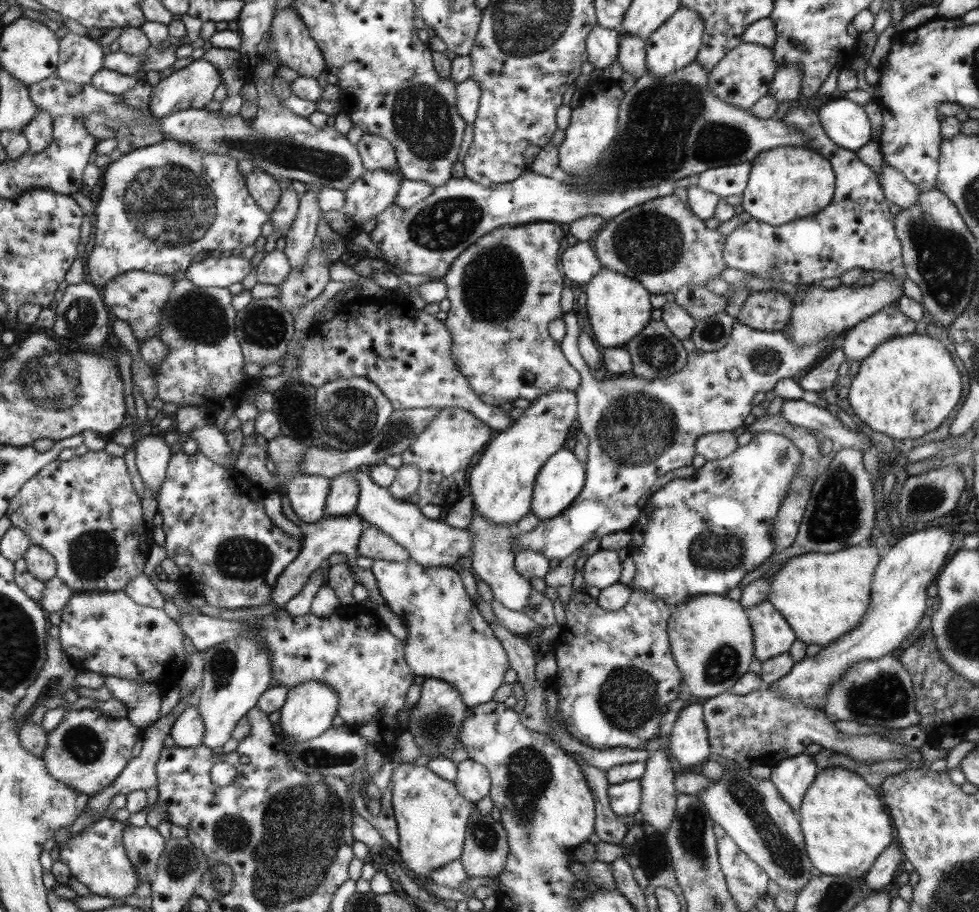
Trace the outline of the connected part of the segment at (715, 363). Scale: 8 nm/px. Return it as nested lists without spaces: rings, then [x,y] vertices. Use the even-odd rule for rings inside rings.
[[[572,312],[564,313],[563,318],[564,324],[566,325],[564,338],[561,340],[561,346],[563,354],[567,357],[567,361],[571,363],[576,370],[582,375],[582,381],[580,381],[579,389],[576,391],[576,395],[578,396],[578,406],[579,406],[579,414],[576,422],[576,427],[579,431],[581,431],[586,437],[588,444],[586,449],[588,451],[587,456],[587,484],[584,485],[584,490],[580,492],[579,496],[574,500],[573,504],[570,508],[566,509],[562,514],[555,516],[554,518],[550,518],[548,520],[539,521],[538,525],[532,530],[532,532],[521,534],[519,532],[516,533],[514,537],[514,550],[515,553],[522,552],[523,550],[530,549],[534,552],[539,552],[543,554],[549,561],[550,560],[564,560],[568,558],[570,554],[574,551],[578,551],[582,545],[594,538],[602,538],[605,535],[614,534],[622,531],[630,531],[632,526],[635,525],[635,522],[638,520],[638,517],[641,513],[641,508],[638,507],[638,500],[640,500],[640,496],[646,493],[650,486],[654,484],[654,482],[664,476],[666,473],[676,470],[682,467],[692,466],[692,462],[694,456],[696,455],[696,451],[694,450],[694,446],[696,446],[696,440],[700,438],[700,436],[704,436],[704,434],[716,433],[716,432],[737,432],[739,433],[742,429],[742,424],[744,424],[744,420],[746,420],[746,416],[750,414],[750,410],[752,410],[752,400],[754,400],[754,394],[758,394],[758,392],[767,393],[770,391],[775,391],[775,386],[778,384],[779,380],[783,378],[792,378],[792,376],[796,376],[800,370],[804,370],[808,364],[812,364],[816,358],[818,358],[818,354],[824,350],[824,346],[828,346],[828,344],[832,344],[832,340],[836,336],[827,336],[825,340],[819,342],[818,344],[811,344],[810,346],[795,346],[795,342],[791,341],[791,338],[787,337],[785,331],[761,331],[756,330],[753,327],[749,327],[745,323],[740,323],[736,321],[733,326],[733,331],[731,332],[728,344],[725,344],[720,350],[712,351],[712,352],[704,352],[704,351],[692,351],[692,353],[688,353],[688,362],[685,368],[680,370],[680,372],[676,374],[666,375],[664,378],[638,378],[637,376],[633,378],[624,378],[621,375],[611,376],[608,375],[603,380],[597,380],[592,375],[592,368],[587,365],[587,362],[583,359],[583,355],[579,350],[579,338],[580,332],[582,332],[582,328],[580,328],[580,324],[578,324],[578,318],[576,318],[576,314],[572,314]],[[732,368],[736,368],[738,372],[740,372],[740,377],[736,380],[732,380],[730,378],[730,370]]]

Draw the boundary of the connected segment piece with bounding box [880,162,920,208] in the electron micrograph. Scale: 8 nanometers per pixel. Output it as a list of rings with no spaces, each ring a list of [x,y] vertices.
[[[885,162],[882,168],[880,183],[883,183],[883,192],[887,200],[900,208],[910,208],[917,204],[920,191],[915,184],[908,182],[900,171],[890,168]]]

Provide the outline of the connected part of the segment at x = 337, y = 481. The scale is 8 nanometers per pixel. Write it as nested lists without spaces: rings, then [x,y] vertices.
[[[351,472],[331,480],[331,493],[327,498],[326,514],[330,517],[354,513],[359,499],[360,485]]]

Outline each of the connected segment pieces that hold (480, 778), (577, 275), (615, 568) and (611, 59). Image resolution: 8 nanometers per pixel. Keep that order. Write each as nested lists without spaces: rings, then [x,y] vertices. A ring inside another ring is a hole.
[[[469,758],[457,765],[457,777],[454,783],[468,802],[475,805],[480,799],[489,796],[491,789],[489,772],[484,766]]]
[[[578,241],[575,245],[566,247],[562,261],[568,280],[574,280],[578,284],[588,284],[603,269],[589,241]]]
[[[600,549],[592,556],[589,556],[582,571],[584,584],[582,589],[596,586],[605,589],[619,582],[620,556],[617,551]]]
[[[593,26],[588,37],[588,61],[595,69],[605,69],[616,62],[619,54],[621,33],[617,29]]]

